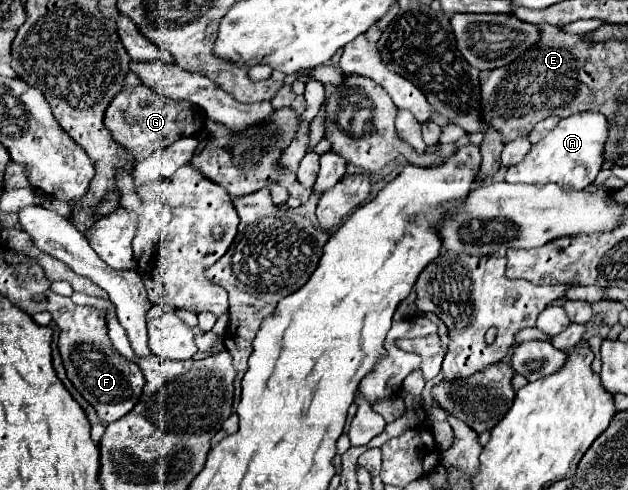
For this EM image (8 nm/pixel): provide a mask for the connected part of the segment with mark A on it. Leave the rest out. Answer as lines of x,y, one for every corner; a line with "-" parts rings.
583,112
583,114
573,114
571,118
563,118
543,140
539,140
537,144
531,146
531,150
527,152
523,162
507,168
505,182
525,182
525,184
539,184
539,186
553,182
565,190
583,190
585,186
589,186
595,180
595,176
599,174
599,170
603,166
603,148
607,142
607,134
609,134
609,126
607,126
607,118
603,114

